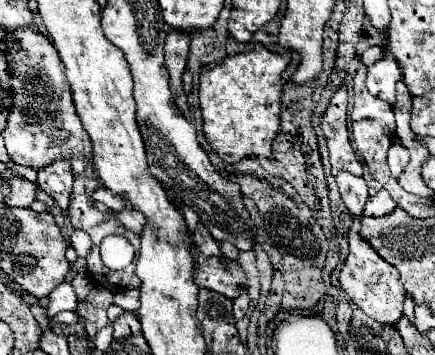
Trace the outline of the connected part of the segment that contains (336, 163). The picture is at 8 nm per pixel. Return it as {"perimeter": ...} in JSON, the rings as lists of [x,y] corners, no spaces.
{"perimeter":[[[345,86],[339,88],[339,92],[333,96],[327,112],[321,118],[321,128],[327,138],[329,146],[329,158],[331,158],[331,172],[337,176],[339,170],[349,170],[355,176],[363,174],[361,162],[355,156],[355,150],[351,148],[348,134],[348,93]]]}

